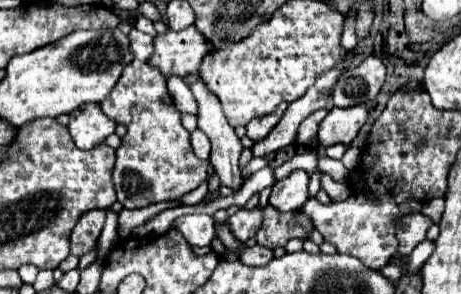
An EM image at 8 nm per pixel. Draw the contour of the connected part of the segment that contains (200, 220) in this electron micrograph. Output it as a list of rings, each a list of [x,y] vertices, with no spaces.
[[[183,215],[173,225],[177,225],[191,247],[207,247],[215,237],[215,223],[209,215]]]

